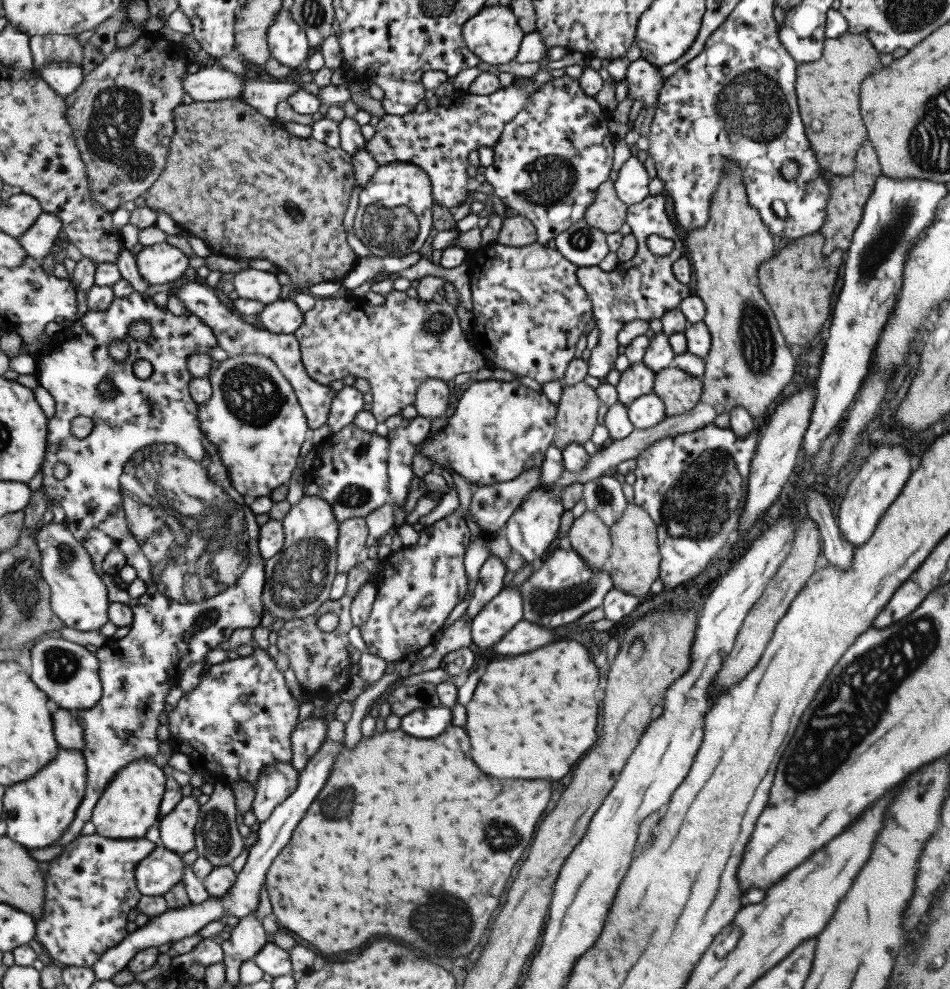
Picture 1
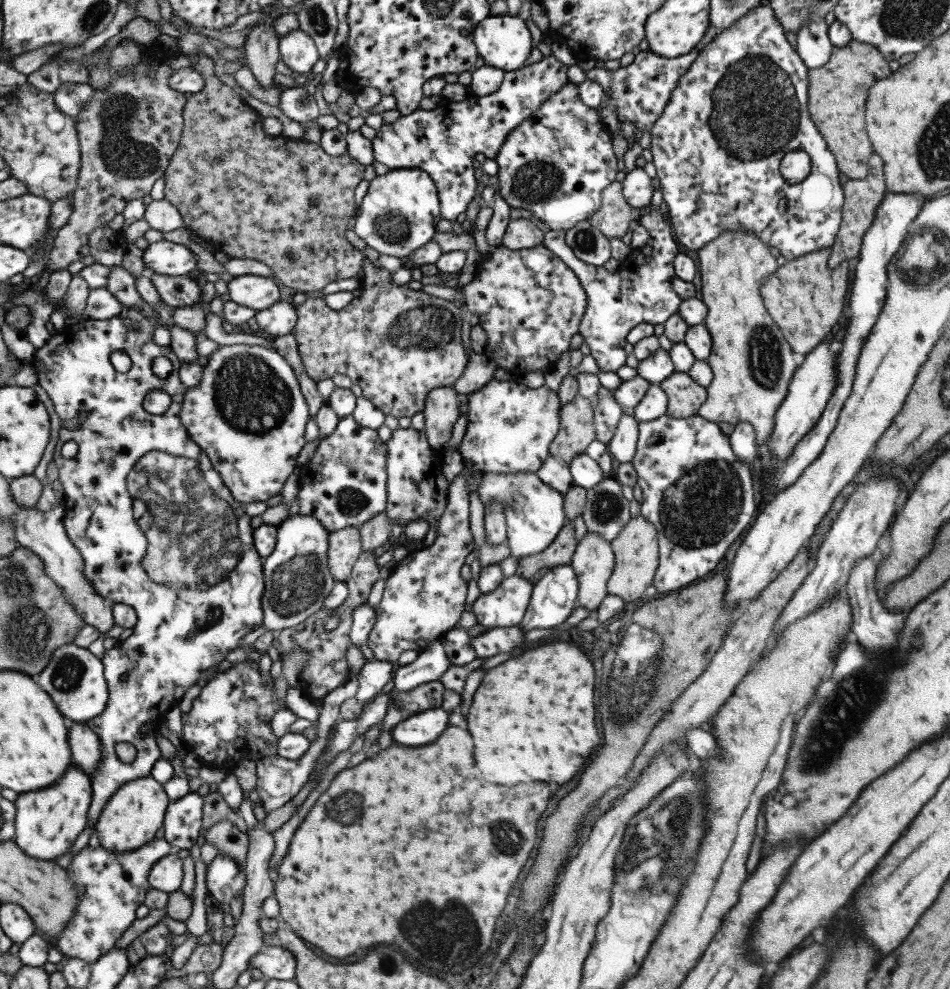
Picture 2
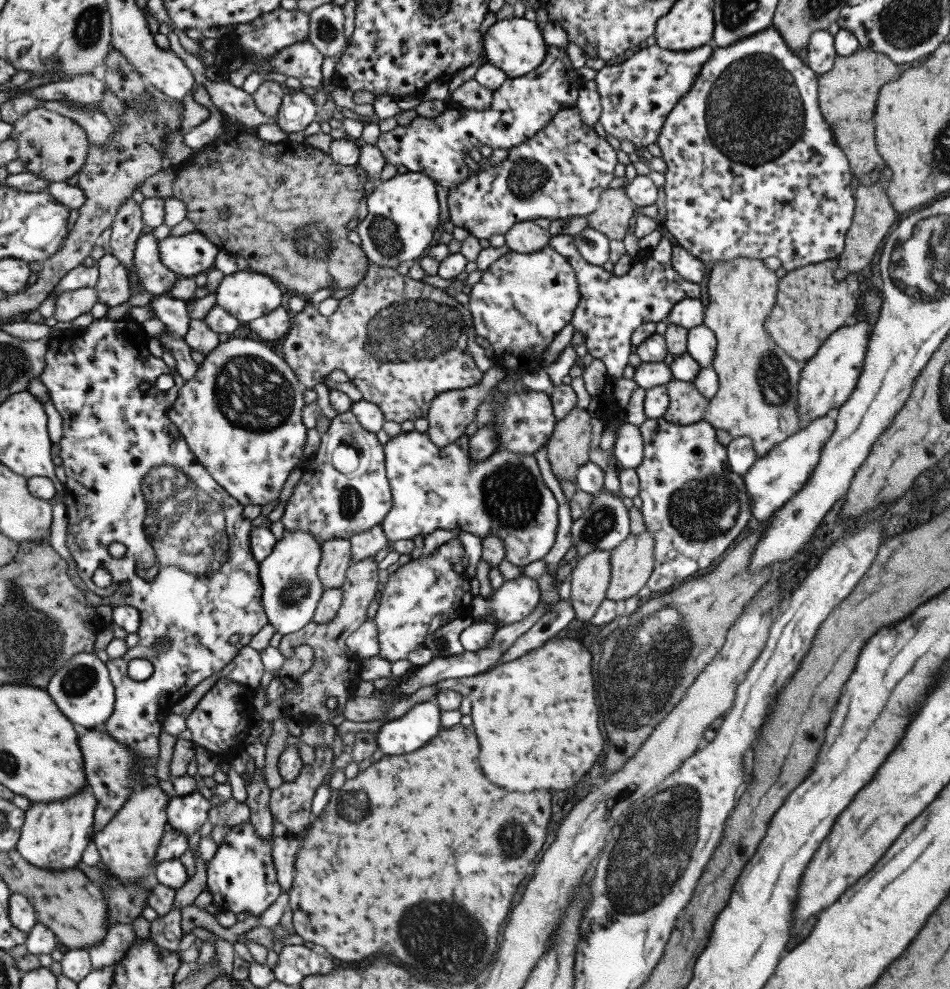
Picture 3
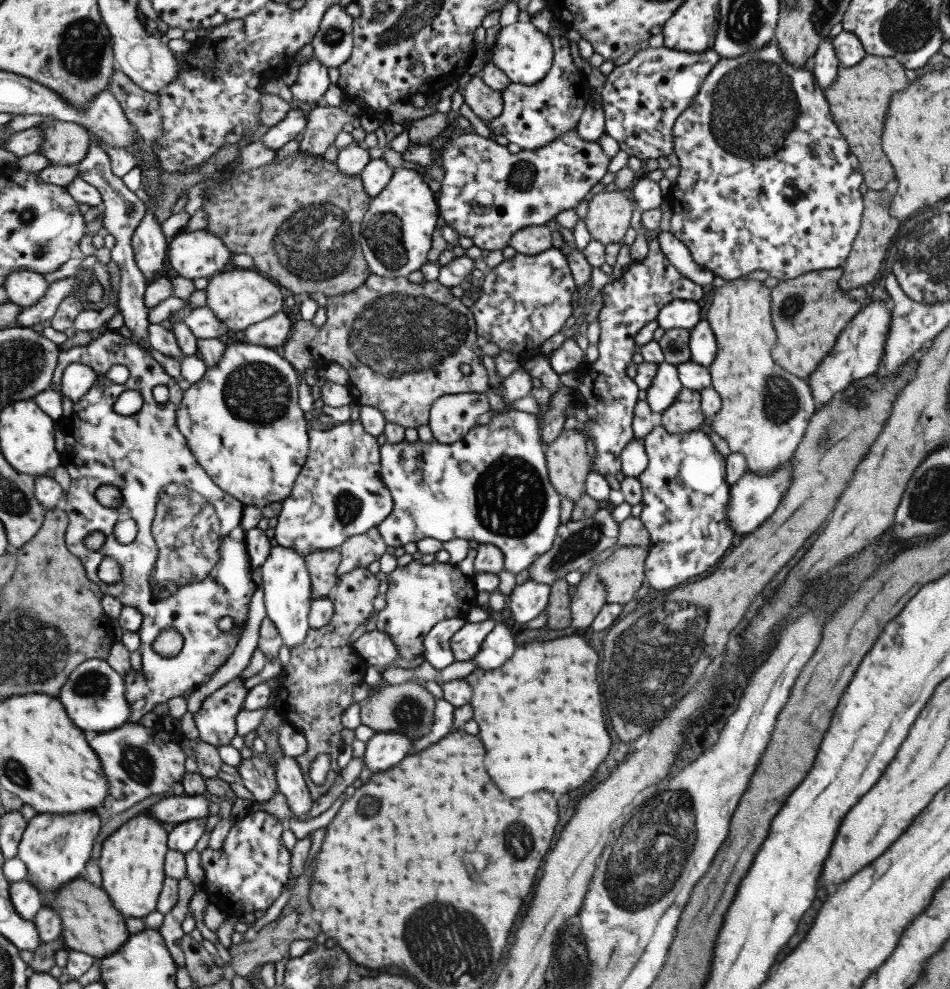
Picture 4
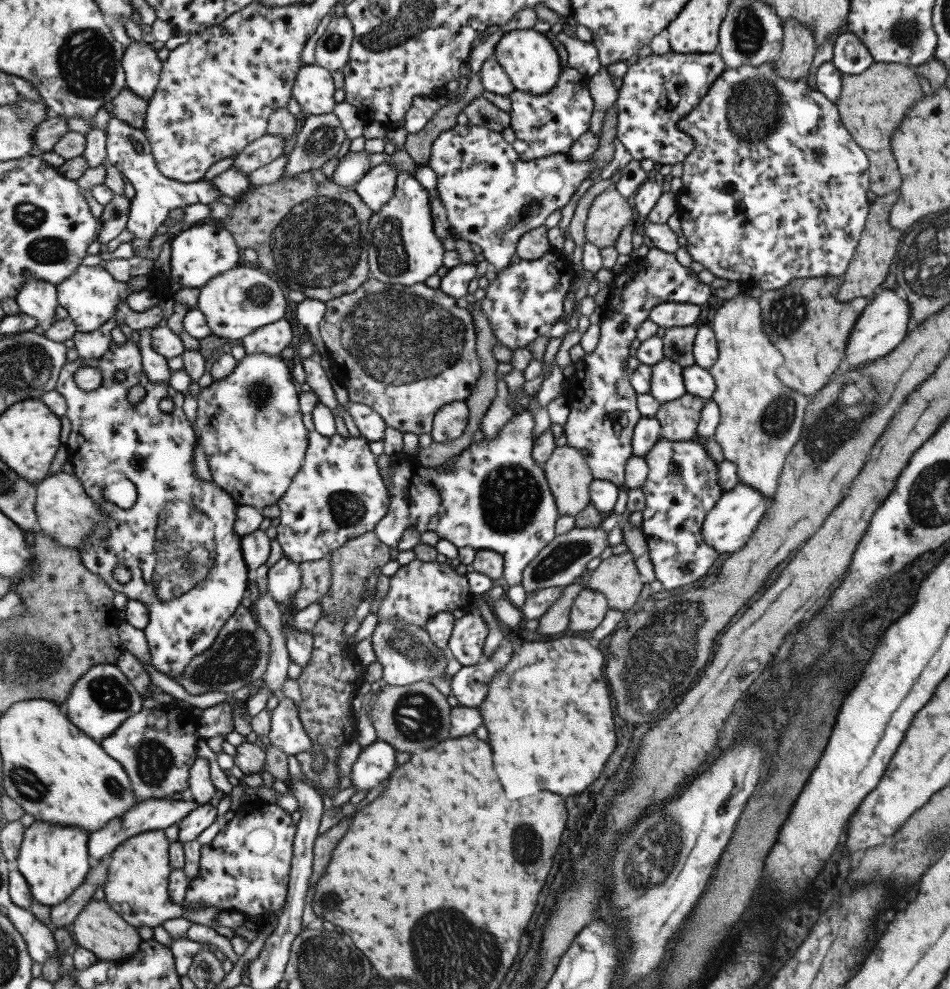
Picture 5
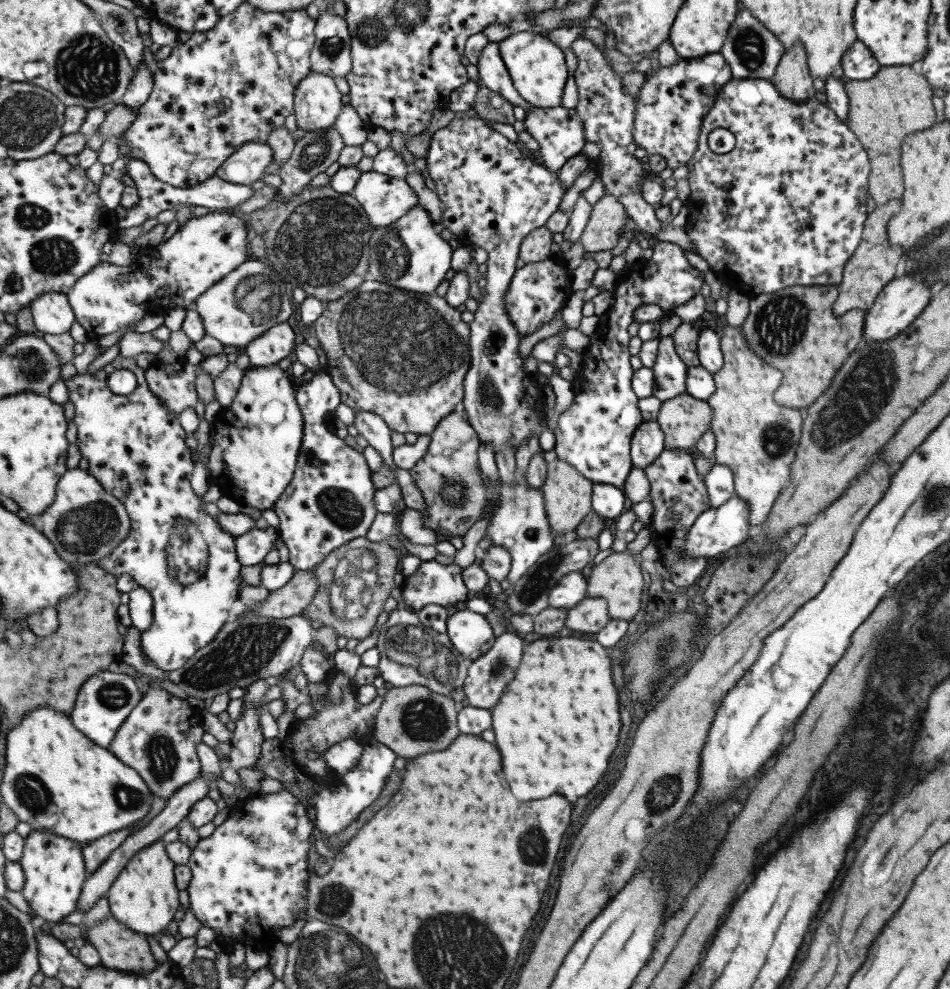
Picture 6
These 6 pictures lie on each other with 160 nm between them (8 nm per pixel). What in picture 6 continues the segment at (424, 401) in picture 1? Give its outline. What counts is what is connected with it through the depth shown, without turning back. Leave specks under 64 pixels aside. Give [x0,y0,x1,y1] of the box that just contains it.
[409,407,489,538]

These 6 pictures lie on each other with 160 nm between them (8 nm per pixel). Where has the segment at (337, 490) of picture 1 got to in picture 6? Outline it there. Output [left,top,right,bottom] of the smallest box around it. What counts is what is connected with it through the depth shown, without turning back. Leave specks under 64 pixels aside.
[273,369,379,571]

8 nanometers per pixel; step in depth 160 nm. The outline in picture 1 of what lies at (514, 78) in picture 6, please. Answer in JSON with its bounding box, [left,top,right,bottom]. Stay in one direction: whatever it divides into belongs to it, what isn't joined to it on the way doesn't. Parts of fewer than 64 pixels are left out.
[464,6,523,68]

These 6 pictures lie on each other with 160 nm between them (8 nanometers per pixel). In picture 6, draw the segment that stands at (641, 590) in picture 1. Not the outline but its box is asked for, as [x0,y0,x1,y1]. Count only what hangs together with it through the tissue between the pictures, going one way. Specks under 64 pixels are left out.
[586,552,643,622]

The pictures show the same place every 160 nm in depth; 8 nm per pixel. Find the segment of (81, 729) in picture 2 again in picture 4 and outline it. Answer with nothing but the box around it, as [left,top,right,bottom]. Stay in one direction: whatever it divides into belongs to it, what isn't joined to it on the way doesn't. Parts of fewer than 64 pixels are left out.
[89,714,187,819]

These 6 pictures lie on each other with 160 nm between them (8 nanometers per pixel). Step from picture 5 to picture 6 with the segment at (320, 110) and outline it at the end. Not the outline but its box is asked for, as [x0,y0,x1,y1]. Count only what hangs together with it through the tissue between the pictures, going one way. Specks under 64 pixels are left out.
[295,71,344,134]

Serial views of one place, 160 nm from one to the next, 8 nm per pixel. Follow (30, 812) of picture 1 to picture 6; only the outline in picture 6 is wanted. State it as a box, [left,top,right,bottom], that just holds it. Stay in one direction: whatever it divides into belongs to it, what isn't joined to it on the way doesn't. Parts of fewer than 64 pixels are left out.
[20,830,88,925]

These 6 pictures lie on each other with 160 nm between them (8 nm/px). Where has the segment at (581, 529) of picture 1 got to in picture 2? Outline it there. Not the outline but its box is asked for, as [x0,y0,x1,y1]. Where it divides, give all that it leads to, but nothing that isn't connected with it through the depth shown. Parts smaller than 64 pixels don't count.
[569,531,614,611]

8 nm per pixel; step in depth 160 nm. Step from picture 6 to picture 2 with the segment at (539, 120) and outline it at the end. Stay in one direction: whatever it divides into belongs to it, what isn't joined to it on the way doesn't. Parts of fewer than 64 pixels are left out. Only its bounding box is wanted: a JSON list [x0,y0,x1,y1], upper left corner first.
[372,54,568,221]

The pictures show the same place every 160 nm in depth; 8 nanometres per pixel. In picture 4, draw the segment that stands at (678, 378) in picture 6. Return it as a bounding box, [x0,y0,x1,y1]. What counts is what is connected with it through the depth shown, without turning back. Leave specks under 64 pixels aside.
[644,361,681,418]

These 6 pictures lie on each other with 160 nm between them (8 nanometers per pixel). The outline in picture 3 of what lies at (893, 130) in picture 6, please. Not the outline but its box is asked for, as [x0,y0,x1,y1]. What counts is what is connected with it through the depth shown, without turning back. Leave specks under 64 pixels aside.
[817,49,899,185]

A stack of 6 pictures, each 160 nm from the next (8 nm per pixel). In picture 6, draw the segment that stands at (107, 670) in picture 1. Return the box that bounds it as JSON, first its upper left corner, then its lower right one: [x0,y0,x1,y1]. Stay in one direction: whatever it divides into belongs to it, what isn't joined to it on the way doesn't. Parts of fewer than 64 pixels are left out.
[66,354,244,672]

